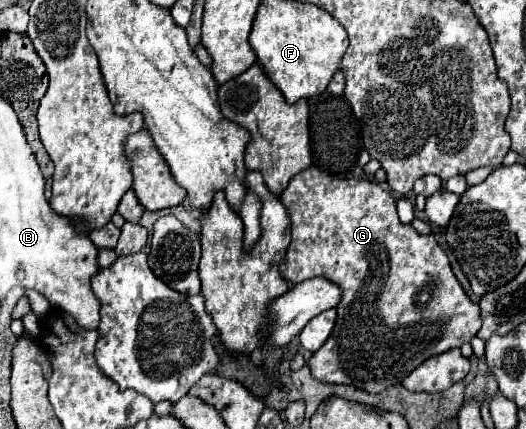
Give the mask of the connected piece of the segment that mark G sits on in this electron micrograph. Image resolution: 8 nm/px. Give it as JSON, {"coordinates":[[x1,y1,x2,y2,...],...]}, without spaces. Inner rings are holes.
{"coordinates":[[310,166,288,184,280,200,292,220,292,242,280,262,280,276,290,284,322,276,342,290,336,328,310,358,310,370,316,380,380,392,400,384,426,358,450,348,460,348,476,336,482,324,480,308,462,290,446,252,434,236,422,236,410,224,402,224,394,198,376,182,366,178,338,178]]}

